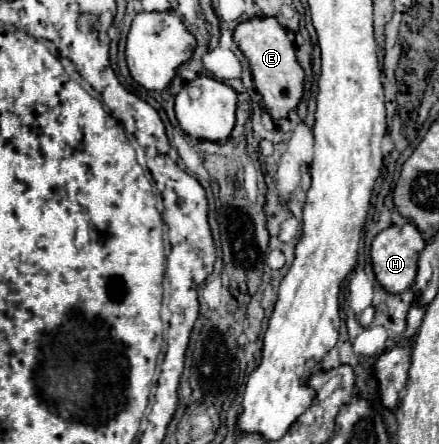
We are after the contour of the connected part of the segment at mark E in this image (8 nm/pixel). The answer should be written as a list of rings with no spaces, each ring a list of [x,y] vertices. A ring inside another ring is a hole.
[[[253,17],[235,27],[233,39],[249,61],[255,89],[263,97],[271,117],[289,117],[303,95],[303,69],[295,59],[295,45],[287,39],[287,31],[275,17]]]

